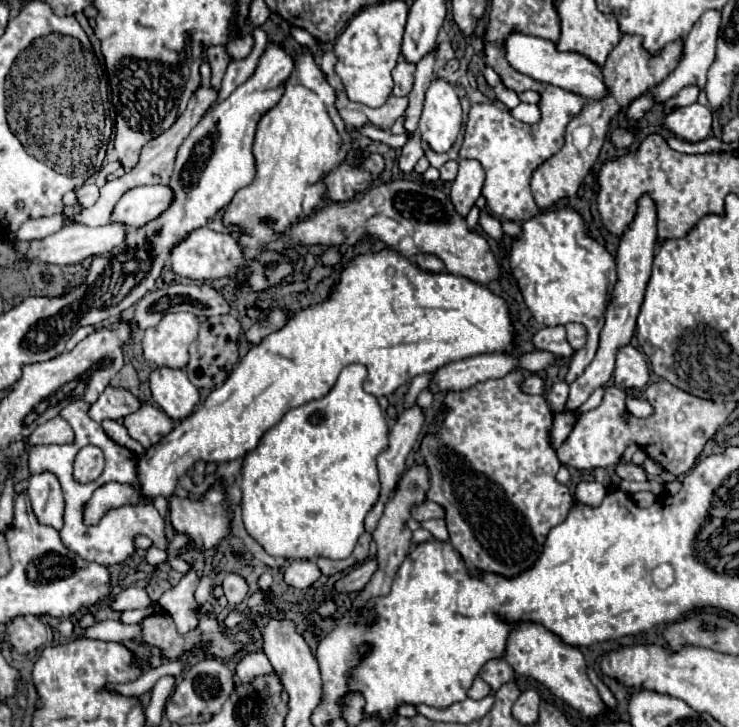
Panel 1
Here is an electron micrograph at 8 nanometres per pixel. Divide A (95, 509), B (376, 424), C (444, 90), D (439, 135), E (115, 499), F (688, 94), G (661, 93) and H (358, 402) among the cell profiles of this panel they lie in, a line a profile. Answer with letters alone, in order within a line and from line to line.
A E
B H
C D
F
G

